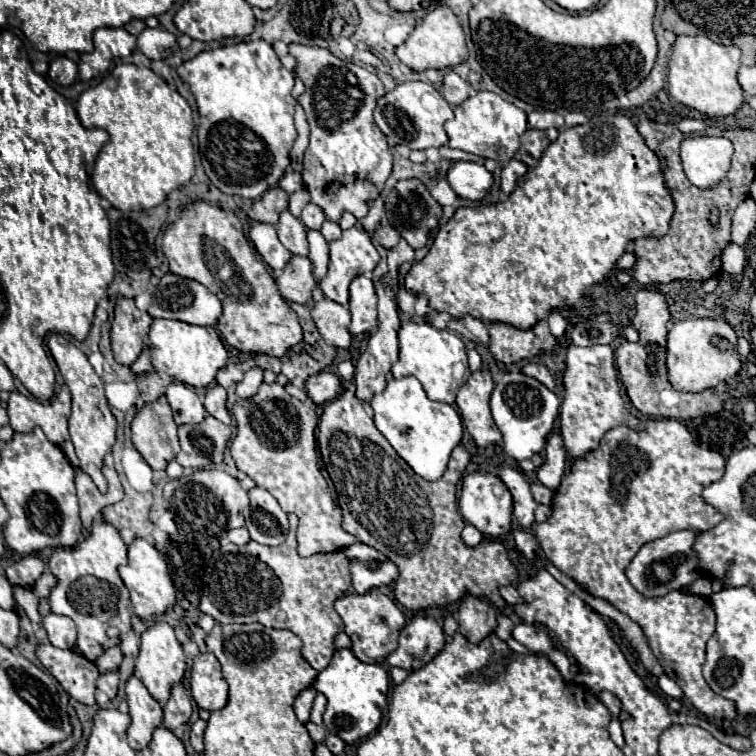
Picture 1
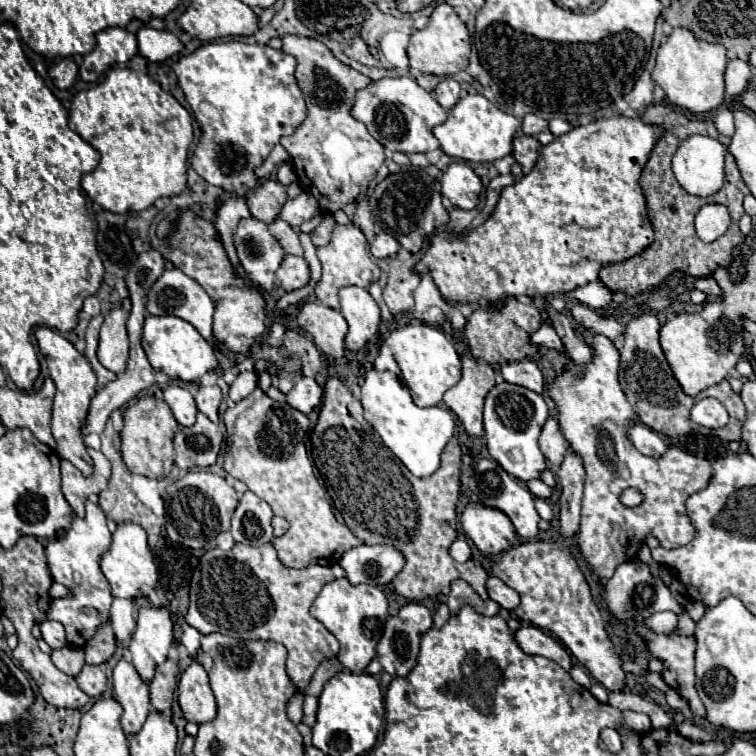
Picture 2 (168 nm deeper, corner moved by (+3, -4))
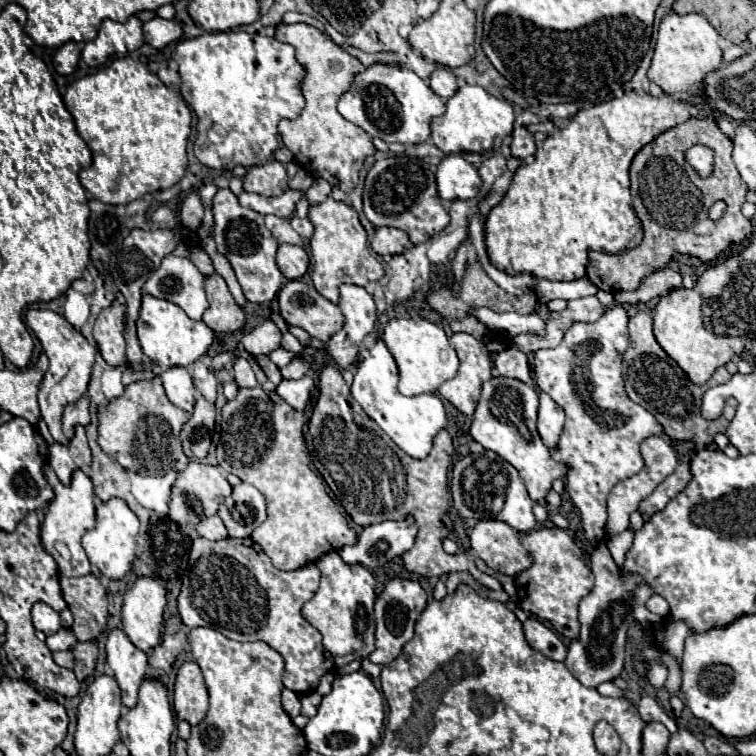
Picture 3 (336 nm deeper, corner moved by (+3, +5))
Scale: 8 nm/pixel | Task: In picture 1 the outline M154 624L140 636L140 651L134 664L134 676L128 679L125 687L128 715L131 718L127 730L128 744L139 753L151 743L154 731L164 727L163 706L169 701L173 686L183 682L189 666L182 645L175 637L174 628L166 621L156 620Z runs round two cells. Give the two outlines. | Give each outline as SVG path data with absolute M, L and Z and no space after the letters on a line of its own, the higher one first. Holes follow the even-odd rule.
M156 620L153 627L148 627L140 636L140 651L135 660L134 677L137 677L151 697L164 706L171 697L173 686L183 682L189 664L186 662L182 645L175 637L175 630L166 621Z
M131 676L125 687L126 702L129 705L128 715L131 723L127 730L128 744L131 749L140 753L148 747L156 729L163 726L163 706L159 705L145 685Z

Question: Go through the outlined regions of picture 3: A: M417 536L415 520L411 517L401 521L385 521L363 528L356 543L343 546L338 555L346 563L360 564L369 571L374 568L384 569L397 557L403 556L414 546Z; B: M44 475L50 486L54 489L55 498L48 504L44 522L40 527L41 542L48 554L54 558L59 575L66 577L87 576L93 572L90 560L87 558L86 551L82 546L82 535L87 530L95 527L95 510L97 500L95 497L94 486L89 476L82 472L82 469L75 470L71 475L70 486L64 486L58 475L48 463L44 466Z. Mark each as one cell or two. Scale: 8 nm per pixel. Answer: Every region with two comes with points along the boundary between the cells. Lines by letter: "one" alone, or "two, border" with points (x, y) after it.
A: one
B: one

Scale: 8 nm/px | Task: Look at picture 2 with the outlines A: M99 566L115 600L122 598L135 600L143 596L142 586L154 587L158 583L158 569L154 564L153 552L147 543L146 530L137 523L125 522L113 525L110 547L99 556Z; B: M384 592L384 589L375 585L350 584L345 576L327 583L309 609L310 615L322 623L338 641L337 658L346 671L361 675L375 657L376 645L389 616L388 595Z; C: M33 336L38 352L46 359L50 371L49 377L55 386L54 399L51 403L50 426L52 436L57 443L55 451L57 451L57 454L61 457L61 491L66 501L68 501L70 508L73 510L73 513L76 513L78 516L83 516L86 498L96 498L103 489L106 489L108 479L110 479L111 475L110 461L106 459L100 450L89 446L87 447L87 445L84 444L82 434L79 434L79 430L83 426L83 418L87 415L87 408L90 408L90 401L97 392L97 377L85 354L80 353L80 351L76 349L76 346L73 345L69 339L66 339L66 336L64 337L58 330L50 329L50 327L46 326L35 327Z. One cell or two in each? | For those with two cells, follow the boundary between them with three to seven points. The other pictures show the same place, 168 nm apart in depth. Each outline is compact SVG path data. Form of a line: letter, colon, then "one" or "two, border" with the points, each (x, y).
A: one
B: one
C: two, border (87, 447), (91, 463), (88, 475), (84, 475), (66, 458), (61, 459)

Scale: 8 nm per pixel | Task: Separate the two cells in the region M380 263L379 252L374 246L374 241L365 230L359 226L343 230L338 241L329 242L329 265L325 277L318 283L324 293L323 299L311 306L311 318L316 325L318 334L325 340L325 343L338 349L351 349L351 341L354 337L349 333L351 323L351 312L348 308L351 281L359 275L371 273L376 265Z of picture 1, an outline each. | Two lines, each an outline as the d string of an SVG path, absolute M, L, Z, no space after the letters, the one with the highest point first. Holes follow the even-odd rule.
M359 226L351 227L351 229L343 230L342 236L338 241L329 242L329 265L325 277L318 283L319 288L325 297L348 307L351 281L359 275L371 273L376 265L380 263L379 252L374 246L374 241L365 230Z
M323 297L311 306L311 318L316 325L318 334L325 343L338 349L351 349L354 337L349 333L351 312L348 307L343 307L328 297Z

